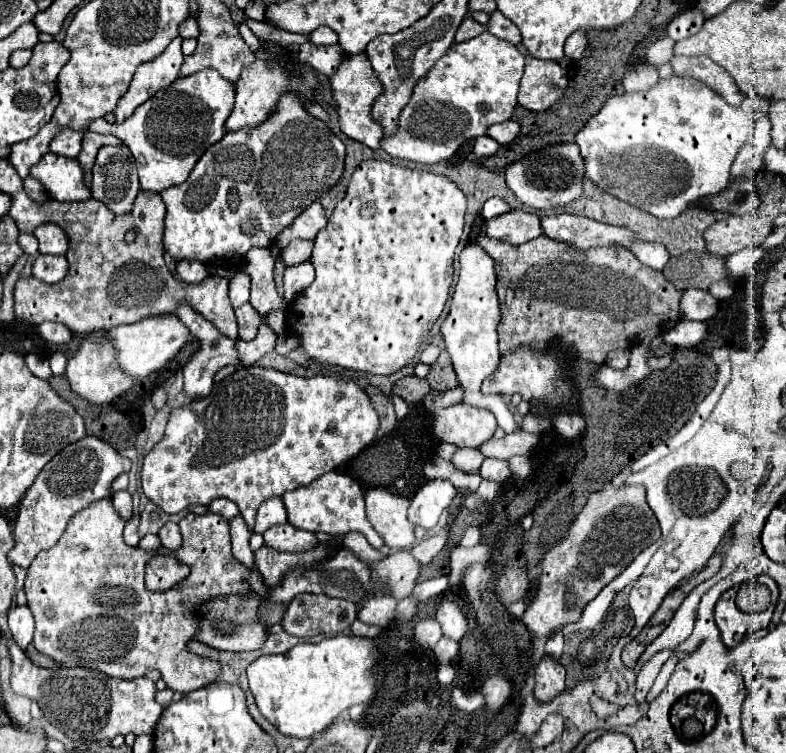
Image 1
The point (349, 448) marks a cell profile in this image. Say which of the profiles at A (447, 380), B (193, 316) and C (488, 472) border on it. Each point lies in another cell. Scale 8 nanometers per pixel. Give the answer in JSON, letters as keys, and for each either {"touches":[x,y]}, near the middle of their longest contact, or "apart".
{"A":"apart","B":{"touches":[205,395]},"C":"apart"}

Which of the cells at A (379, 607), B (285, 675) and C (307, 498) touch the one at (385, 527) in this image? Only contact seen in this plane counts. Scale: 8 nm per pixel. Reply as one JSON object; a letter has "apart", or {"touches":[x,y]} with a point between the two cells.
{"A":"apart","B":"apart","C":{"touches":[370,522]}}

